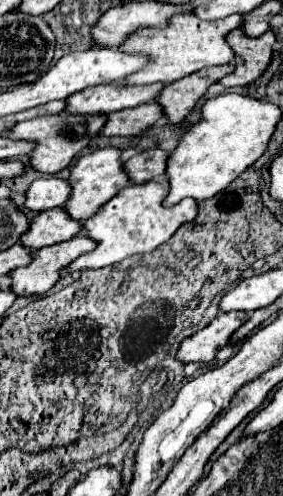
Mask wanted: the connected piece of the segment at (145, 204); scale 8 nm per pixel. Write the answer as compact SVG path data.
M167 177L147 181L141 185L129 185L121 189L107 205L99 209L91 219L85 221L85 229L91 239L97 241L97 247L91 253L85 253L77 261L73 261L65 271L77 271L77 269L99 269L107 267L113 263L123 261L125 257L131 255L141 255L141 253L151 253L159 245L163 245L183 223L189 223L197 217L199 205L195 199L185 199L173 207L163 207L163 199L169 193L169 181Z

